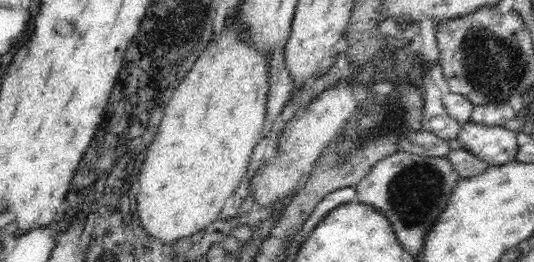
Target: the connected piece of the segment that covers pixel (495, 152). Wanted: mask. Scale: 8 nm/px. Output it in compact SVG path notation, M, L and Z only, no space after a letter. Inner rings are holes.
M467 121L461 124L457 136L460 148L489 163L499 166L514 161L517 154L517 132L503 126L487 126Z

